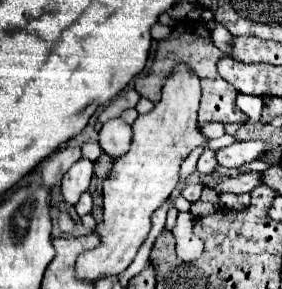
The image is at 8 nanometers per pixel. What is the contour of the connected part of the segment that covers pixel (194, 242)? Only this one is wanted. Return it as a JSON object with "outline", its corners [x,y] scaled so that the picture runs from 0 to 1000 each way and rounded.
{"outline":[[[638,734],[631,768],[610,789],[610,810],[624,824],[631,893],[652,907],[681,907],[723,872],[723,837],[702,817],[688,817],[681,775],[688,775],[688,747],[674,734]]]}

